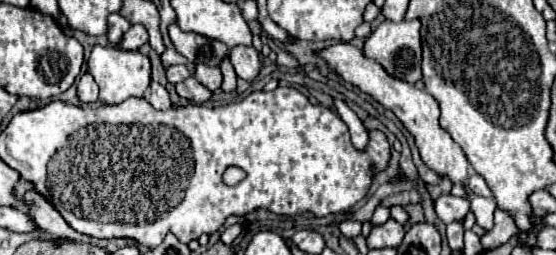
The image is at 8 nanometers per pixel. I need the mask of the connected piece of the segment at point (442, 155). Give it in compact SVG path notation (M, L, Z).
M339 42L339 44L323 50L321 56L335 68L335 72L345 82L371 94L379 104L383 104L387 110L391 110L403 122L403 126L413 134L423 162L433 172L437 172L439 176L447 176L453 184L463 184L469 178L469 162L467 162L461 146L453 144L453 140L449 140L449 134L439 126L439 120L437 120L439 108L437 108L437 102L433 100L433 96L429 96L425 90L417 90L409 82L393 78L391 74L387 74L387 70L381 64L377 64L375 60L369 60L361 50L357 50L351 44Z

